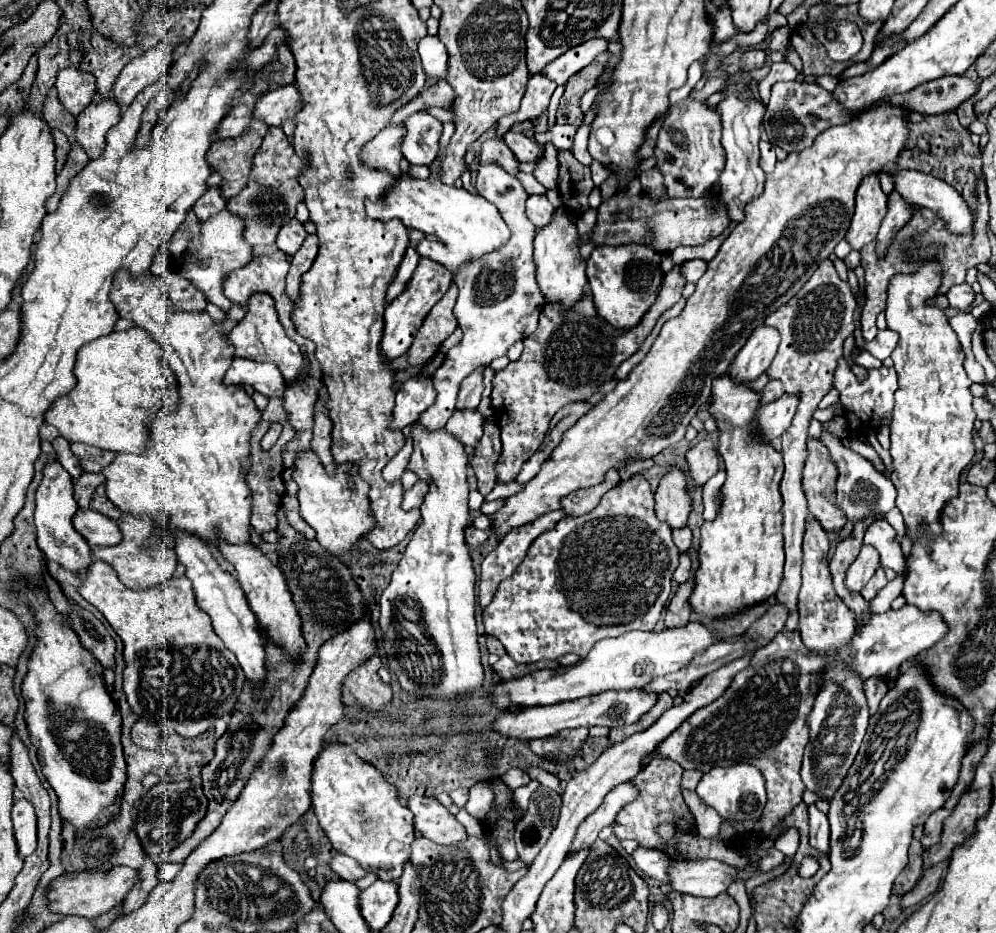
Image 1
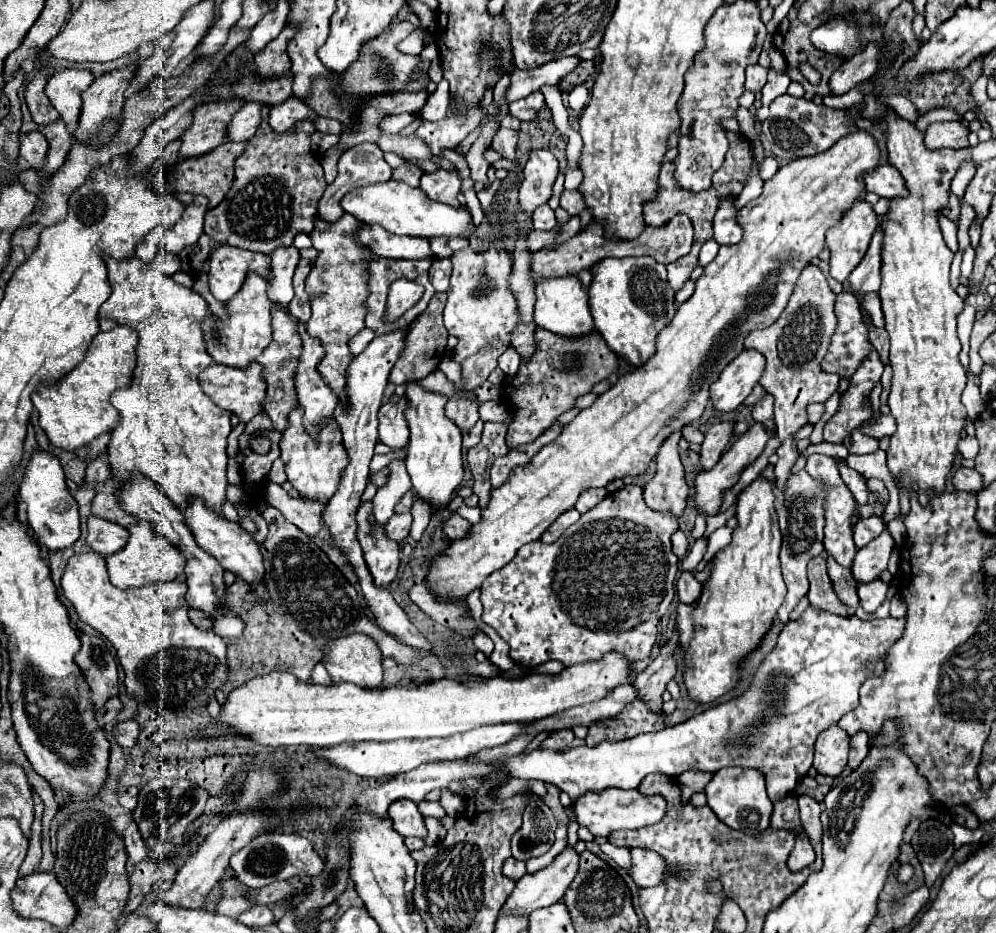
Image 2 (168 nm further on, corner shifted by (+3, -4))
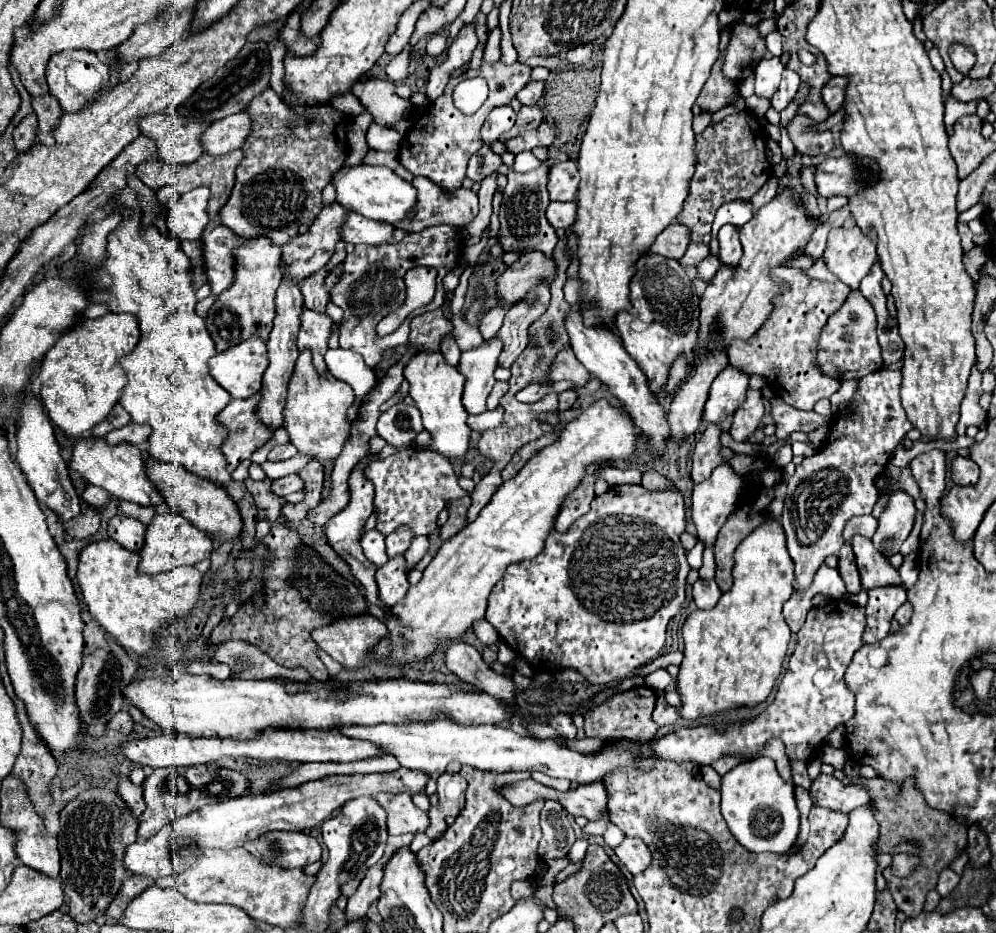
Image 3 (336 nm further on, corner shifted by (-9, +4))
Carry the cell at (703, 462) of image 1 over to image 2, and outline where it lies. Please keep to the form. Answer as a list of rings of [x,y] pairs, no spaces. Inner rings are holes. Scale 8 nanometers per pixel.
[[[720,422],[714,424],[708,432],[706,438],[700,446],[700,468],[702,470],[710,470],[722,456],[722,452],[726,450],[728,442],[732,436],[732,424],[728,422]]]

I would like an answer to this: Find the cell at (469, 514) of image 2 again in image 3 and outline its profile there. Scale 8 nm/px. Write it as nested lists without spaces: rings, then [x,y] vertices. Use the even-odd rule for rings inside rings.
[[[412,446],[398,450],[388,458],[368,464],[364,476],[374,484],[376,530],[384,536],[390,536],[402,526],[410,528],[414,536],[428,536],[432,532],[426,532],[426,528],[436,528],[436,518],[442,512],[446,500],[466,496],[466,490],[462,490],[456,482],[450,460],[426,448],[416,450]]]

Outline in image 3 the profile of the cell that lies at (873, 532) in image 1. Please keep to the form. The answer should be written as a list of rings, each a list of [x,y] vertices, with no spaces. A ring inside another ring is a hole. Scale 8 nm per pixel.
[[[858,516],[858,518],[852,518],[850,522],[846,522],[844,526],[844,532],[842,532],[842,538],[844,542],[852,540],[856,534],[864,536],[864,538],[872,538],[872,534],[876,532],[876,526],[878,526],[878,520],[874,516]]]

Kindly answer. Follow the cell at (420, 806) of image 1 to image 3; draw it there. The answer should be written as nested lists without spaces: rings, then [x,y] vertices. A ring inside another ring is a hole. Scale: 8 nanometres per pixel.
[[[376,794],[376,802],[386,810],[386,826],[390,834],[424,832],[430,820],[424,810],[416,808],[408,794]]]

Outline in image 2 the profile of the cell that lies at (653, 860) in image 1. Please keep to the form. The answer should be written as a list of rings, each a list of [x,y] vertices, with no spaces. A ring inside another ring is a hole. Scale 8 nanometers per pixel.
[[[606,842],[606,844],[602,844],[600,846],[602,848],[602,852],[608,856],[608,858],[612,858],[620,868],[624,868],[624,870],[630,870],[632,868],[632,856],[630,856],[630,848],[620,848],[620,846],[612,846],[610,842]]]

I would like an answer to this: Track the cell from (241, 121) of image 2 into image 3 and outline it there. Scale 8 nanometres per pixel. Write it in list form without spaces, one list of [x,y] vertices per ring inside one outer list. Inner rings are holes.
[[[242,112],[212,122],[200,138],[204,154],[222,156],[232,150],[238,150],[242,142],[246,142],[248,130],[250,130],[250,118],[246,118],[246,114]]]

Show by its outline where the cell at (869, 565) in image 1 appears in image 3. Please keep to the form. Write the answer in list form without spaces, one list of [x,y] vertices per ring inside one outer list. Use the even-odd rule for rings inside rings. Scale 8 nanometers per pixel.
[[[904,490],[890,494],[888,504],[882,516],[878,518],[878,530],[872,536],[874,548],[886,556],[898,552],[902,542],[912,532],[914,518],[916,518],[914,498],[908,496]]]

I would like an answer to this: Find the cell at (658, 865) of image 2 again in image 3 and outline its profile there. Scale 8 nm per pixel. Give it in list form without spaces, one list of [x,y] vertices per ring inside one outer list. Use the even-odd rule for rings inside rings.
[[[624,838],[614,848],[614,854],[632,874],[640,874],[650,864],[650,850],[646,850],[646,844],[638,838]]]

